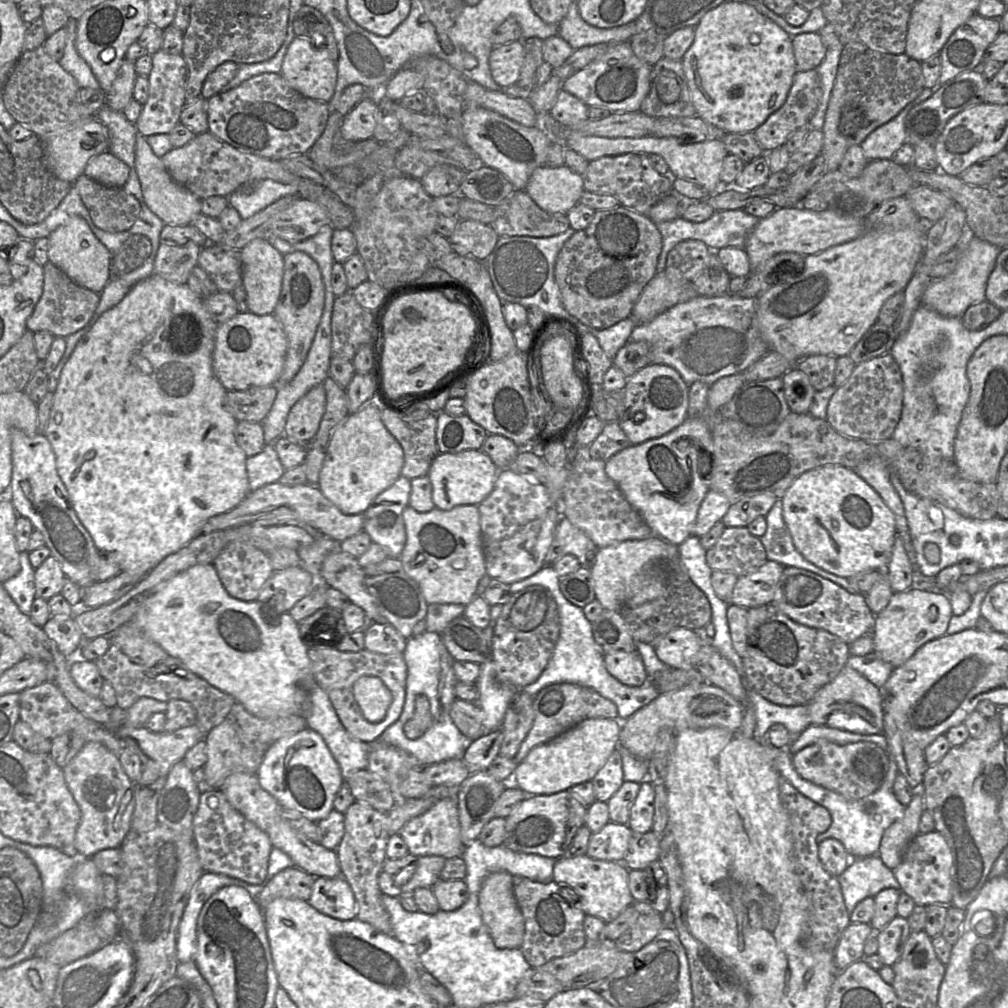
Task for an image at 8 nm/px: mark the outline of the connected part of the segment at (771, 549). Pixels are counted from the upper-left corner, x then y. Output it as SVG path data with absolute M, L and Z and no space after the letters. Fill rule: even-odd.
M782 498L776 502L765 516L767 528L760 540L765 548L767 560L780 563L784 567L796 567L817 574L844 588L852 594L860 591L847 578L836 576L807 561L795 548L790 532L782 516Z

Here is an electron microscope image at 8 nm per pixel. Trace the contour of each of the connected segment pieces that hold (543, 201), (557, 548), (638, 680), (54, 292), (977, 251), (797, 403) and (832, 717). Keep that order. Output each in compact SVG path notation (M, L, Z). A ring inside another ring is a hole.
M566 165L534 169L524 188L542 210L564 215L579 203L583 190L582 175Z
M561 516L546 555L546 564L553 565L561 556L571 554L579 560L581 566L590 569L598 549L581 529L574 526L565 516Z
M637 650L608 652L604 654L604 663L607 671L624 685L639 687L648 680L642 657Z
M48 261L43 265L43 292L26 327L32 332L49 331L54 336L67 337L85 327L94 315L100 294L79 286L60 268Z
M967 229L966 236L963 237L962 243L963 252L961 253L961 257L958 260L955 270L946 277L933 279L922 296L921 305L929 307L944 316L962 318L965 311L970 306L986 300L987 282L995 267L997 256L1001 251L1001 248L994 244L979 239L976 236L967 235Z
M792 367L782 376L786 402L794 413L808 413L816 390L808 376L798 367Z
M845 665L807 704L812 725L826 726L856 734L878 734L883 731L882 690L856 670Z

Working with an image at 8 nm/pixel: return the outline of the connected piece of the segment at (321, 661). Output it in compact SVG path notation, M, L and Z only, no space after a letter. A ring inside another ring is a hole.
M321 643L308 648L311 672L315 683L328 695L335 712L349 734L362 742L373 743L398 720L406 695L407 665L403 653L379 654L363 649L359 652L341 652L332 644ZM363 676L381 679L392 695L385 717L377 723L366 720L353 695L354 683Z

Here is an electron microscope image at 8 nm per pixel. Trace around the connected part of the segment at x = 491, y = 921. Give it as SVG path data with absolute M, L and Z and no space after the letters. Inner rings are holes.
M494 872L483 881L479 895L479 908L483 923L497 948L520 948L525 931L525 920L513 890L513 876L508 872Z

